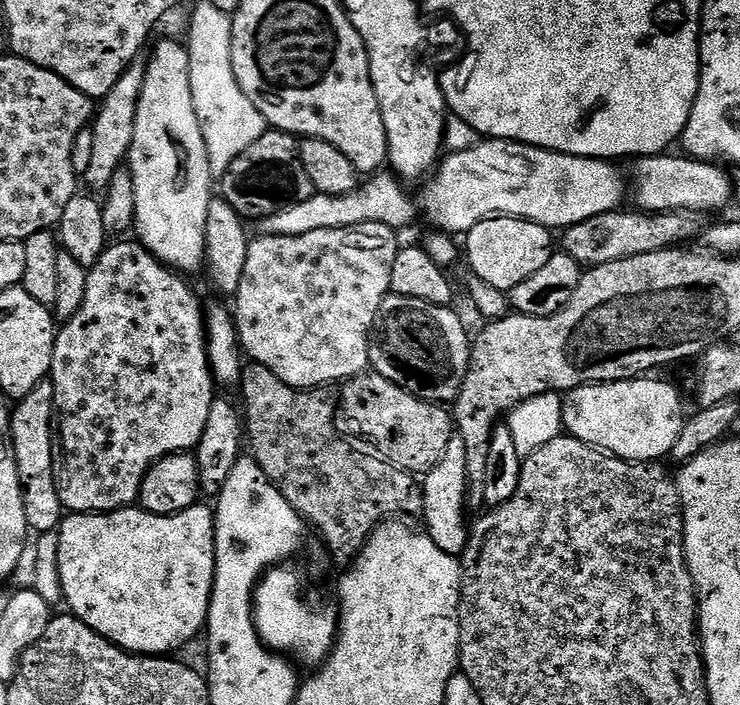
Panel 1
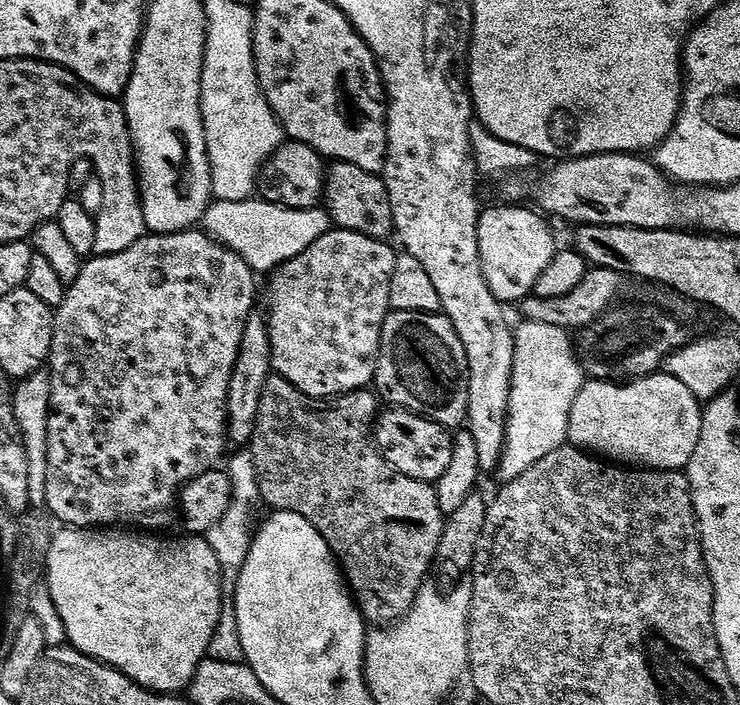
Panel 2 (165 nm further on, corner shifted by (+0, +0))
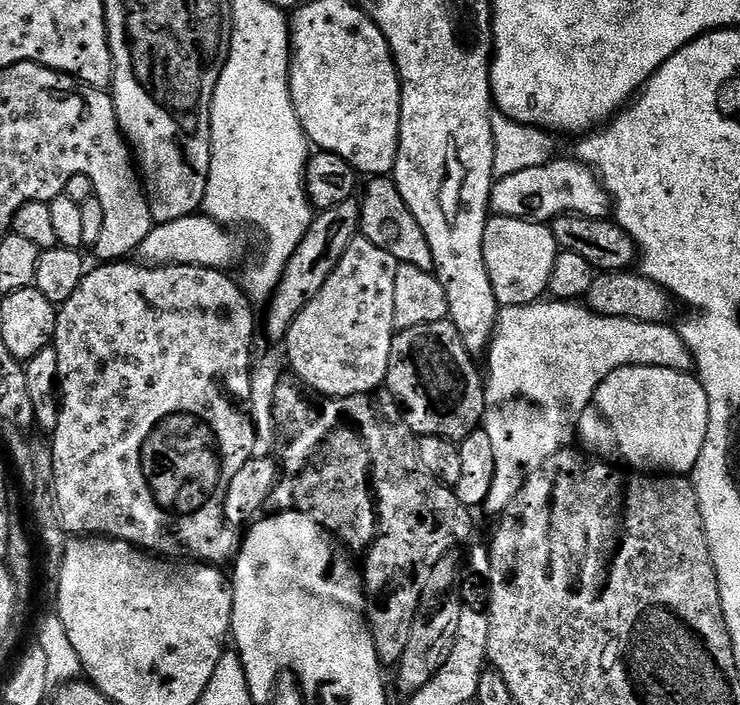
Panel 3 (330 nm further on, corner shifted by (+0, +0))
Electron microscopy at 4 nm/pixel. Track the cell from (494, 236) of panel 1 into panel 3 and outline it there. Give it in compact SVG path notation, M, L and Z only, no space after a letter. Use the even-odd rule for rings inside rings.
M497 215L489 219L484 225L484 272L490 280L497 305L506 308L521 308L523 304L537 303L548 291L550 270L554 270L557 251L552 229L547 223L515 220Z

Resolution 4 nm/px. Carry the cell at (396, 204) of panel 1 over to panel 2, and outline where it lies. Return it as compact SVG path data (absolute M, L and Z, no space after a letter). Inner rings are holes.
M263 198L242 202L216 200L209 204L202 228L212 239L225 244L234 254L242 257L253 272L271 274L290 262L290 258L298 258L302 250L314 246L322 234L329 232L330 217L323 207L287 208Z

